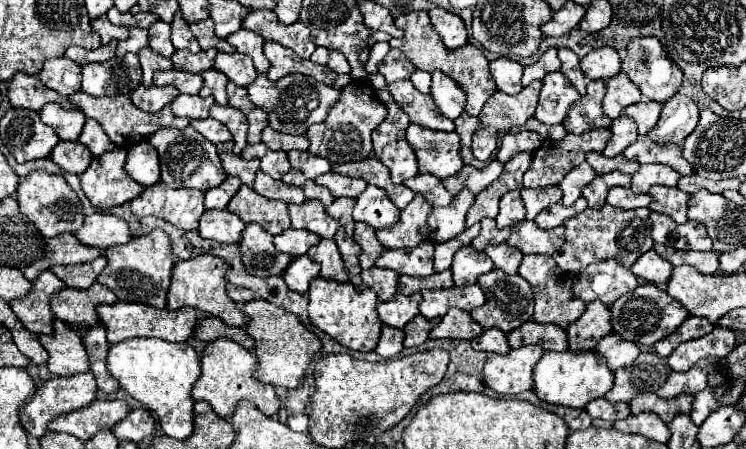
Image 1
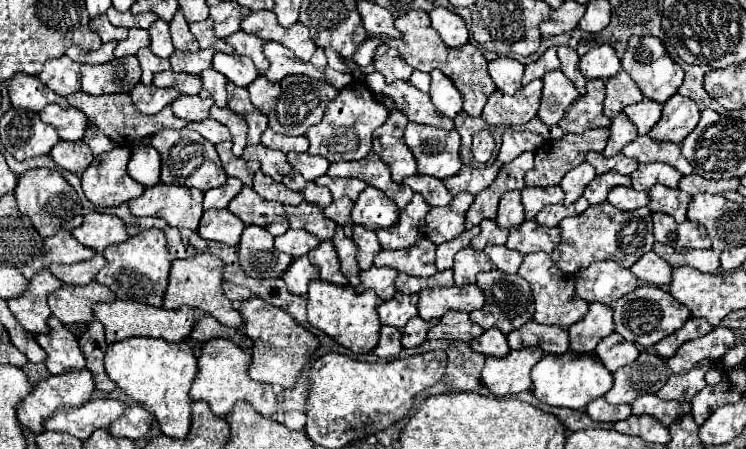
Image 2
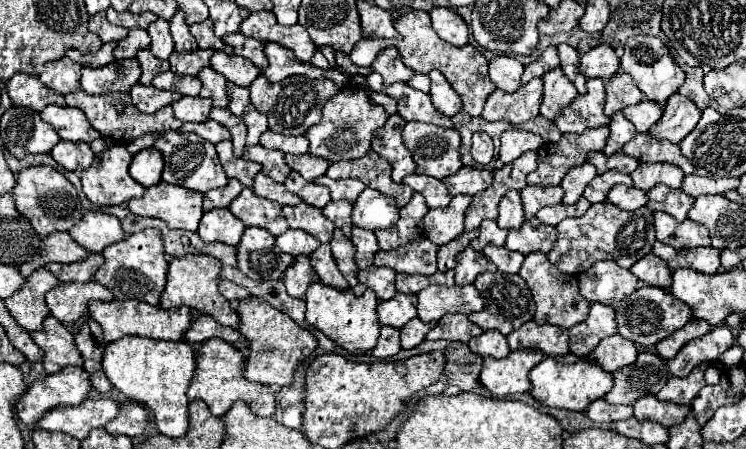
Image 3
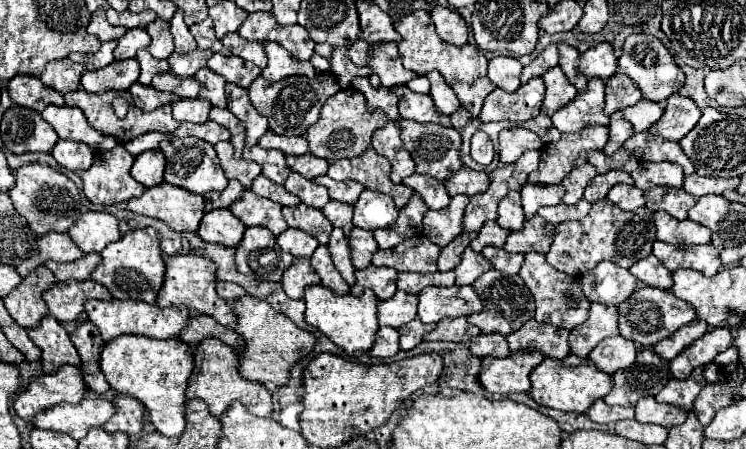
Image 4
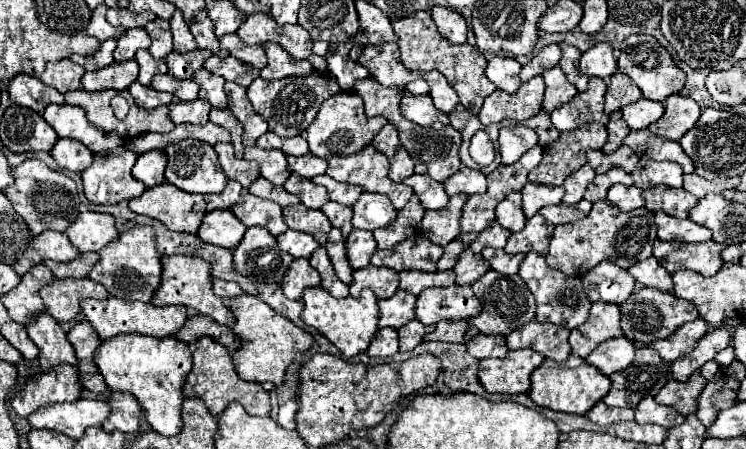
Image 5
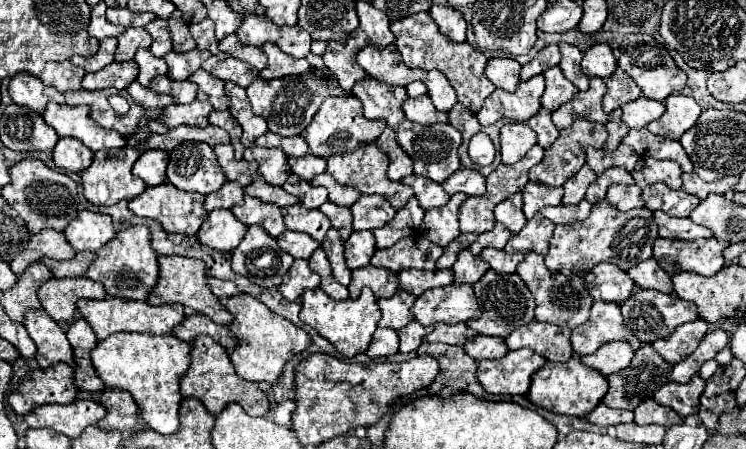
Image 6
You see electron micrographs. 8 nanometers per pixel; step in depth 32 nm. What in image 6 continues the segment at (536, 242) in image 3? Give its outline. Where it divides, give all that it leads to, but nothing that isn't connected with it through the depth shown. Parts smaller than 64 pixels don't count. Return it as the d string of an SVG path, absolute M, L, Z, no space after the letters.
M538 214L532 220L528 220L528 224L518 234L512 234L512 238L508 240L504 250L508 254L538 252L544 256L548 252L552 230L554 230L554 224L550 220L546 220L542 214Z

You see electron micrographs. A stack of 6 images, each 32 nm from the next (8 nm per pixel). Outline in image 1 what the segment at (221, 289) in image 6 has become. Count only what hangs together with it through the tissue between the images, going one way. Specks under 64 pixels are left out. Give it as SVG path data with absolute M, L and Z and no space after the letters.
M226 284L226 294L236 302L236 304L244 304L244 302L248 302L250 298L254 298L254 294L250 292L250 290L246 290L246 288L240 288L240 286L234 286L234 284Z

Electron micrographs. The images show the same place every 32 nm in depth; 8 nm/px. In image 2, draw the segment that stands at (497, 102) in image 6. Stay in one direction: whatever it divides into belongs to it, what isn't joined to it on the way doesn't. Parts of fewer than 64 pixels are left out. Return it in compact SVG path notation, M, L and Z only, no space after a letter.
M532 80L512 96L496 90L488 98L482 110L482 118L488 124L508 124L508 126L526 124L538 114L540 96L542 96L542 80Z

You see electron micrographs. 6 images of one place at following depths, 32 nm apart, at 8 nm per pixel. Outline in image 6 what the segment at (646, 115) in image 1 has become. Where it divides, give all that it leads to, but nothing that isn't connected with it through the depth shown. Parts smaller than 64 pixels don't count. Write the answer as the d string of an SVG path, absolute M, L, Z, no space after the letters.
M640 96L640 98L636 98L636 100L622 106L622 120L626 122L628 128L642 128L648 122L660 118L662 112L664 112L662 102Z

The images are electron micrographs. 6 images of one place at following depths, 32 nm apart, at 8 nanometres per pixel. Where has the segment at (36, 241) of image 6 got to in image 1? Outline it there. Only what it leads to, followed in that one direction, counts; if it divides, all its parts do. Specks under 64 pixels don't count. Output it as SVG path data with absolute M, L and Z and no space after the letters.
M60 234L54 238L46 238L46 256L34 260L34 264L28 264L22 268L22 274L28 280L34 280L38 272L48 270L54 264L80 264L80 262L90 262L96 256L100 256L98 248L84 246L76 240L74 234Z

